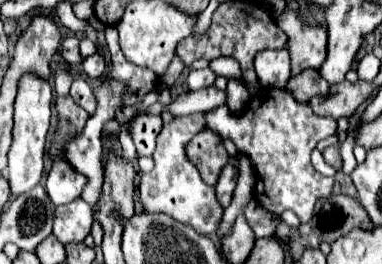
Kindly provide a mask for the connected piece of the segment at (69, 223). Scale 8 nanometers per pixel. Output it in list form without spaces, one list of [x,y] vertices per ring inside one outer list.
[[[75,198],[69,204],[57,206],[53,220],[53,234],[59,242],[83,242],[93,222],[93,210],[83,198]]]

